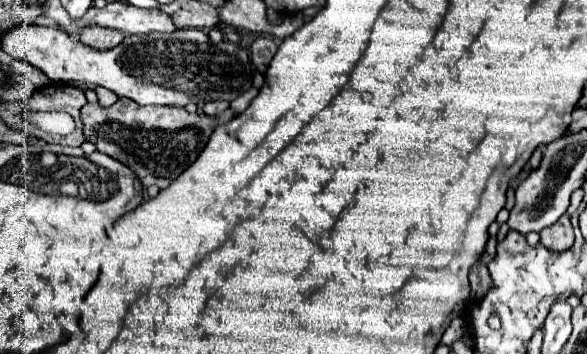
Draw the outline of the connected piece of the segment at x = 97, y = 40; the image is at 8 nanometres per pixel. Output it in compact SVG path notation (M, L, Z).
M89 26L89 30L81 30L79 40L95 50L111 50L123 42L123 34L117 34L117 30L101 30L99 26Z

